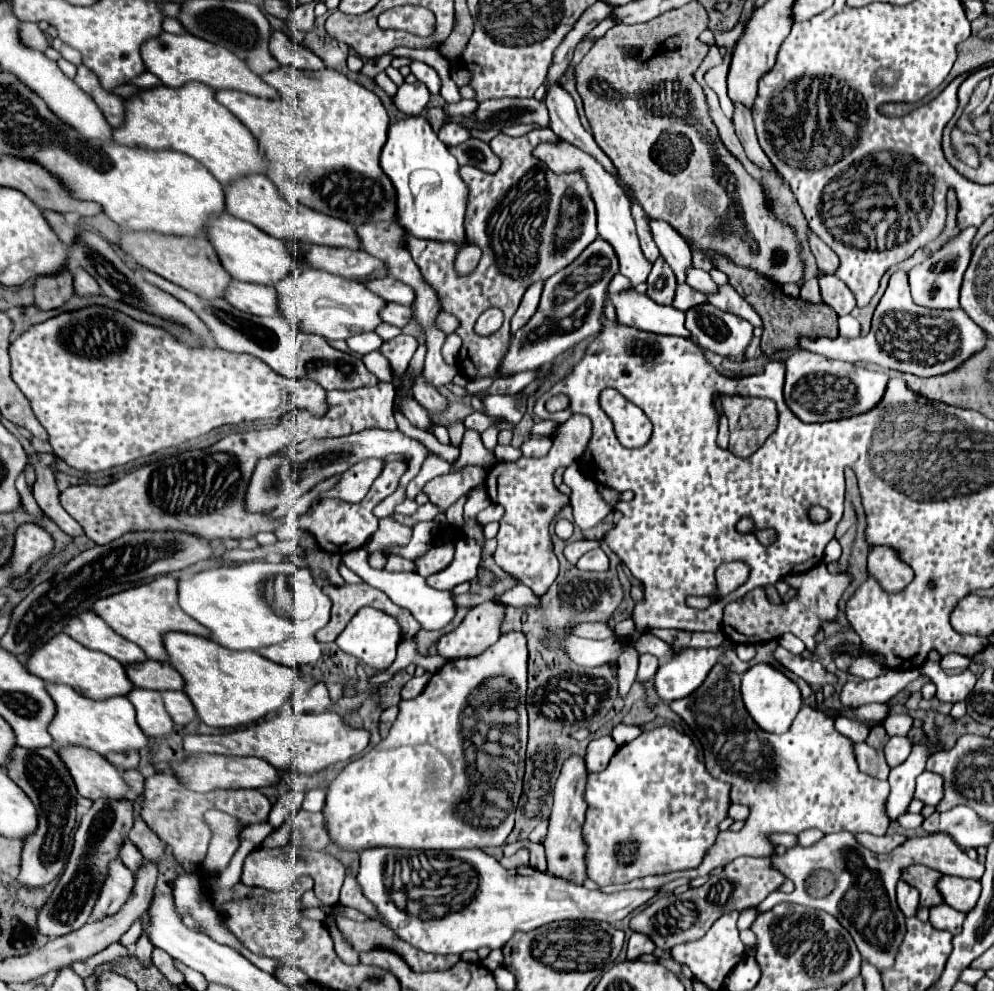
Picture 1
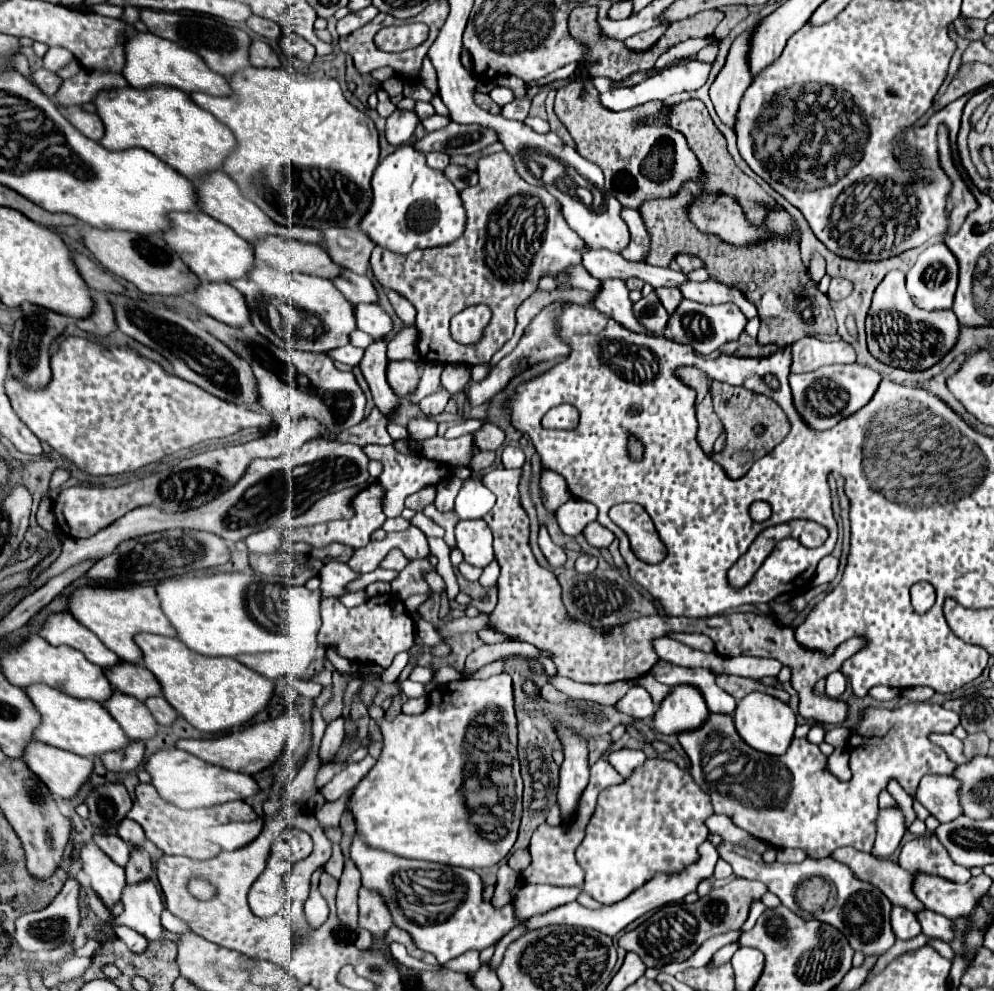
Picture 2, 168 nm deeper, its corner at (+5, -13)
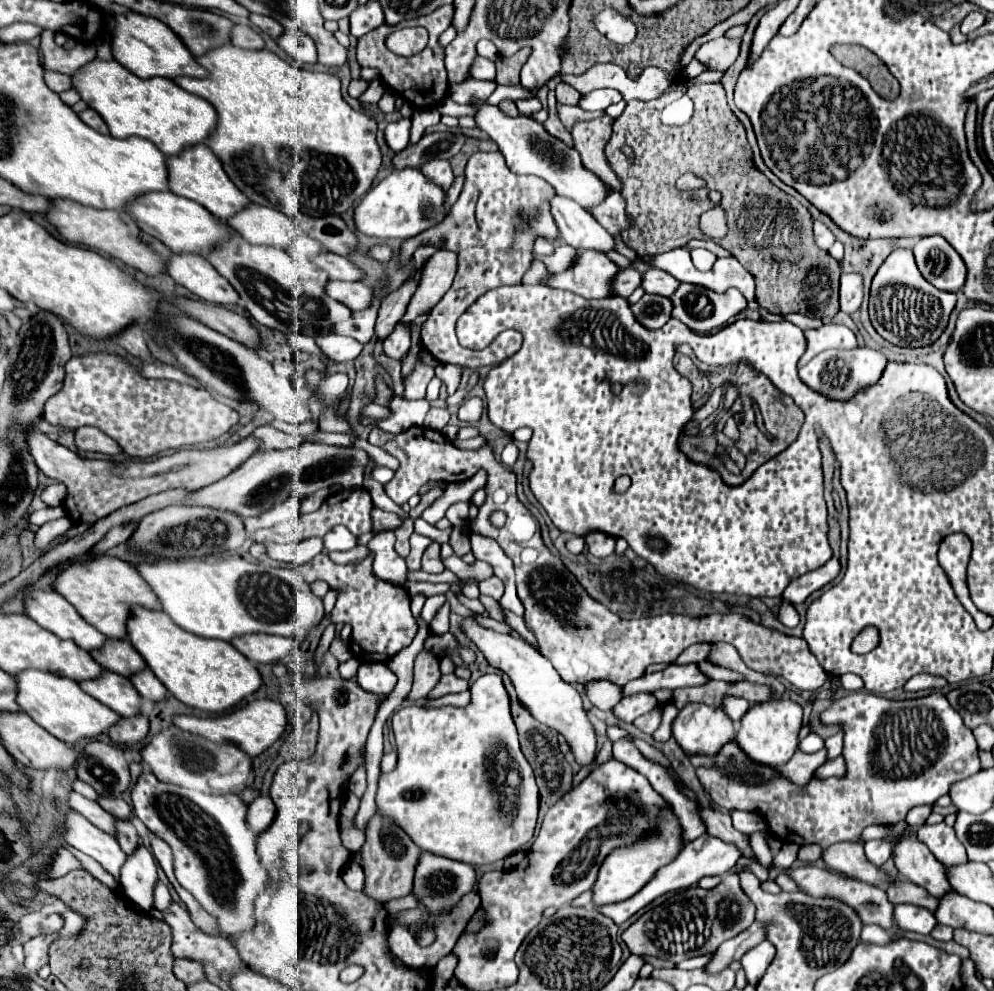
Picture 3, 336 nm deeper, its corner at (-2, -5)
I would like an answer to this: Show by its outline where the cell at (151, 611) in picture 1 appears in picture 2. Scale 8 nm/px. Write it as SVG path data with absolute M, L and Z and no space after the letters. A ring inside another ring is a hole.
M100 585L76 587L68 597L68 611L76 621L96 633L110 651L114 651L122 661L130 663L140 663L142 659L142 651L134 643L136 633L158 633L168 637L176 635L174 627L170 627L170 621L160 609L158 595L152 585L138 585L132 589L112 589Z

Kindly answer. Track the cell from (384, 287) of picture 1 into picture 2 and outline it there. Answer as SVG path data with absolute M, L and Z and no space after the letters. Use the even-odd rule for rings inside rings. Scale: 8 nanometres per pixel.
M344 269L344 273L338 279L330 279L330 281L334 283L334 287L338 287L338 291L350 303L376 303L378 301L372 281L364 275L356 275L356 273Z

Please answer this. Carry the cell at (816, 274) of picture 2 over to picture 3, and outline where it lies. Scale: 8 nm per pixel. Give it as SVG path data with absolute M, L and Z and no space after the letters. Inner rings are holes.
M815 223L815 243L817 243L821 249L825 249L825 251L829 251L831 245L835 243L833 233L831 233L823 223Z

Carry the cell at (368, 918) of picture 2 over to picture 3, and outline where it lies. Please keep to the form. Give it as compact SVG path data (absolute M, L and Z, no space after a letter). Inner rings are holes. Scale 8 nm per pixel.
M375 815L369 821L365 835L367 835L367 841L361 849L361 855L363 855L361 865L365 871L363 893L381 905L385 905L391 899L409 895L413 887L413 867L417 863L417 855L421 853L421 849L409 839L409 835L405 835L405 831L401 831L393 821L381 819L381 815Z

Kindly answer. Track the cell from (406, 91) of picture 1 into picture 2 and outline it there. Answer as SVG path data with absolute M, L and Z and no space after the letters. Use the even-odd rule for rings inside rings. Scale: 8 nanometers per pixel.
M394 111L386 119L386 139L392 147L400 147L410 141L414 129L418 125L418 115L412 111Z

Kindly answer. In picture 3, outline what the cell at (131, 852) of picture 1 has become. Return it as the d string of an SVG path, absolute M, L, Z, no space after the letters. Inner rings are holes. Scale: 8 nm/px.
M71 793L69 795L69 803L71 807L81 813L83 817L87 817L95 827L103 829L103 831L113 831L115 833L115 819L113 815L109 815L97 801L89 801L85 797L81 797L79 793Z

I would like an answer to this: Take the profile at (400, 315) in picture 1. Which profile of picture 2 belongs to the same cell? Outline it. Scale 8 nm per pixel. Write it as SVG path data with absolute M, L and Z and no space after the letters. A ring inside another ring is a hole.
M356 303L354 305L356 327L374 339L382 339L392 331L392 319L378 303Z

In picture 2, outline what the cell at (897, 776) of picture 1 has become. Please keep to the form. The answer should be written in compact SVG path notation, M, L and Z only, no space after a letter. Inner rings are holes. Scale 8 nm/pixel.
M900 807L882 809L878 815L878 835L872 847L872 855L878 859L890 857L898 849L904 831L906 829L904 829L904 817Z

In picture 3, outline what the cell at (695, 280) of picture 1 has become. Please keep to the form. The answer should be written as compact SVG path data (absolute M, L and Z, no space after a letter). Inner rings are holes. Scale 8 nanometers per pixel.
M553 197L551 203L553 219L559 227L561 239L575 249L591 249L599 253L615 251L615 239L587 213L583 207L569 199Z

